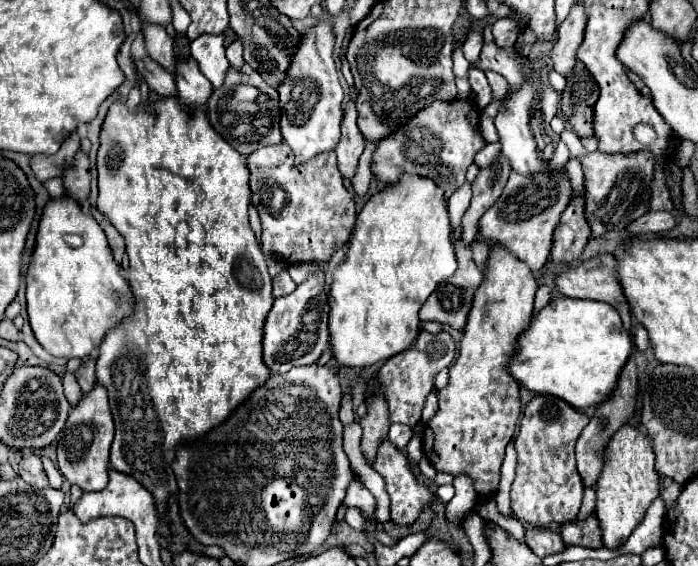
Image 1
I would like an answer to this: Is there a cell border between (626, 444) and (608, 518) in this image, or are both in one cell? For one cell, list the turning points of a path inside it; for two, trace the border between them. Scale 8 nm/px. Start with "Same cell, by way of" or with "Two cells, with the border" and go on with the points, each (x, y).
Same cell, by way of (620, 481)

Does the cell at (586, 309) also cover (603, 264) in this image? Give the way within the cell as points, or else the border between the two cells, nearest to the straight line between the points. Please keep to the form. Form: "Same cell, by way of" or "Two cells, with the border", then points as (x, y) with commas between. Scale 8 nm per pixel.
Two cells, with the border (561, 296), (569, 298), (596, 300), (599, 302), (610, 304), (619, 311), (623, 326), (628, 331), (632, 331)

